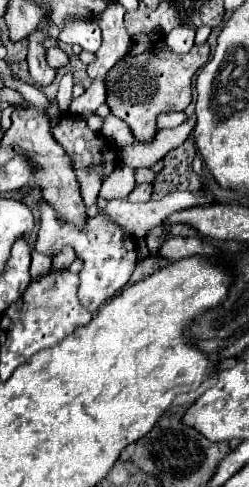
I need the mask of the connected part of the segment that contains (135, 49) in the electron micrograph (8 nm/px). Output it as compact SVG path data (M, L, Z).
M159 32L135 36L133 46L131 46L131 54L127 54L127 58L123 58L123 62L119 62L119 66L115 66L115 68L111 68L111 72L107 72L107 104L111 108L111 114L121 118L123 122L127 122L127 126L131 128L137 142L141 142L141 144L151 142L159 130L157 128L159 114L179 112L179 110L185 110L189 106L189 102L191 102L191 78L195 76L195 72L201 66L205 66L207 60L209 60L209 44L193 46L187 54L173 54L165 46L163 34L159 34Z

